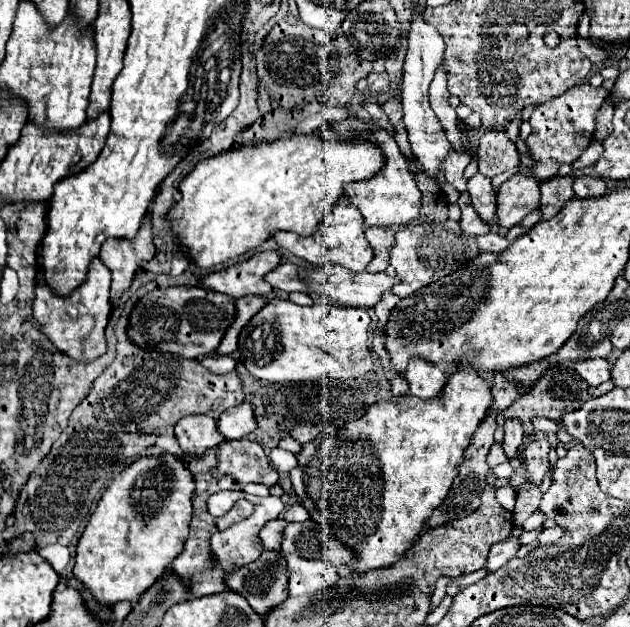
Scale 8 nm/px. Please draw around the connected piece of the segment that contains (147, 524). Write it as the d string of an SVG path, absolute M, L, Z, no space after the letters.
M147 455L129 465L103 493L95 513L91 515L75 555L73 575L85 583L99 603L115 605L121 599L135 603L143 591L147 591L157 577L163 575L167 565L183 551L191 521L191 495L195 481L191 471L185 467L181 455Z

